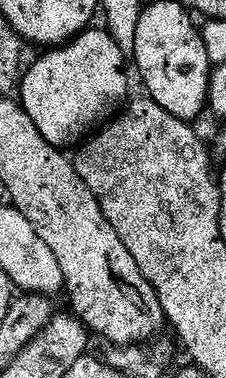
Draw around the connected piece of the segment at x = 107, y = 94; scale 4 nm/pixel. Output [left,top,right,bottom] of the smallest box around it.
[18,26,129,150]

